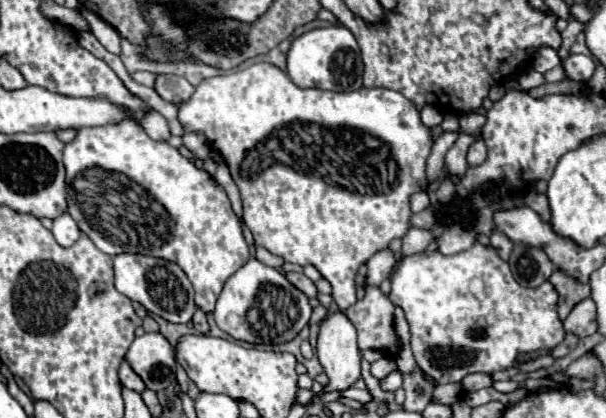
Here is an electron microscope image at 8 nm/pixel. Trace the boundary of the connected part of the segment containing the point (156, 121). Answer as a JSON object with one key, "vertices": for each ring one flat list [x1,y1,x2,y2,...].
{"vertices":[[151,110,143,120,139,120,139,124,143,126,143,130,153,138,153,140,169,140,169,126,167,126,167,120]]}

